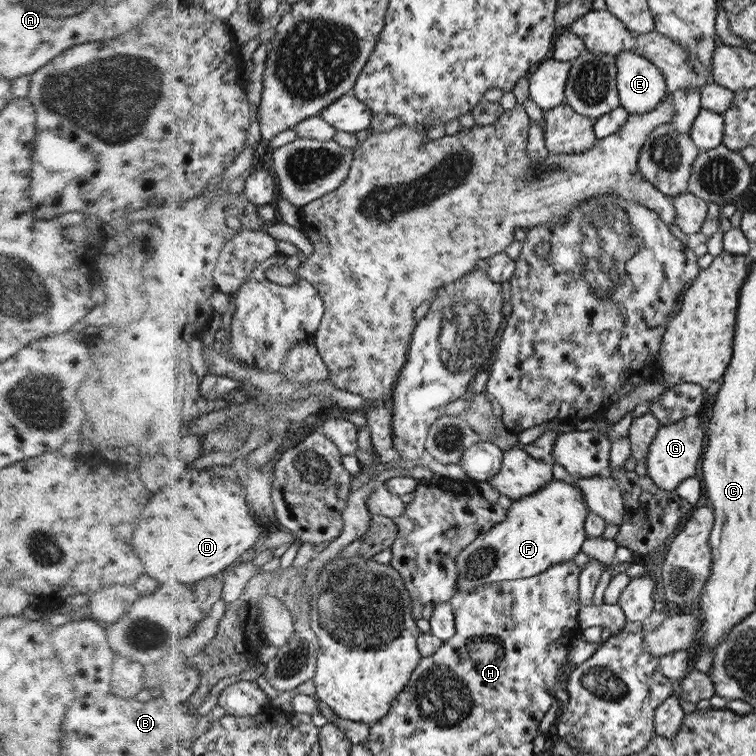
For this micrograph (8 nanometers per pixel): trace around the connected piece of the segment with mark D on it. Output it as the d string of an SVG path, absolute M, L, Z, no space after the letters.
M193 458L188 459L189 467L178 482L178 486L164 485L146 504L140 514L138 526L134 530L132 544L136 554L140 556L148 576L158 582L184 582L186 585L202 582L206 578L218 576L220 572L235 566L236 562L244 559L252 548L258 547L264 540L268 529L254 516L247 499L247 488L243 487L244 479L237 480L216 476L207 469L198 470Z

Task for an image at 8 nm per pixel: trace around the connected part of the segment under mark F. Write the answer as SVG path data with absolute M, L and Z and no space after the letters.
M552 480L538 492L513 501L504 521L458 554L458 591L472 593L482 584L531 578L548 567L573 561L588 540L586 524L590 514L583 489L562 480Z

